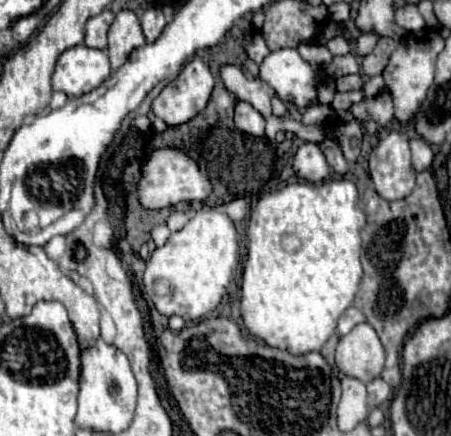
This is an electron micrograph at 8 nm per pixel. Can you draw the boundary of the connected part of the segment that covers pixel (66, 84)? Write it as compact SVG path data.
M76 45L66 49L52 77L52 87L64 91L70 97L78 97L96 89L104 79L110 77L110 59L100 49Z

